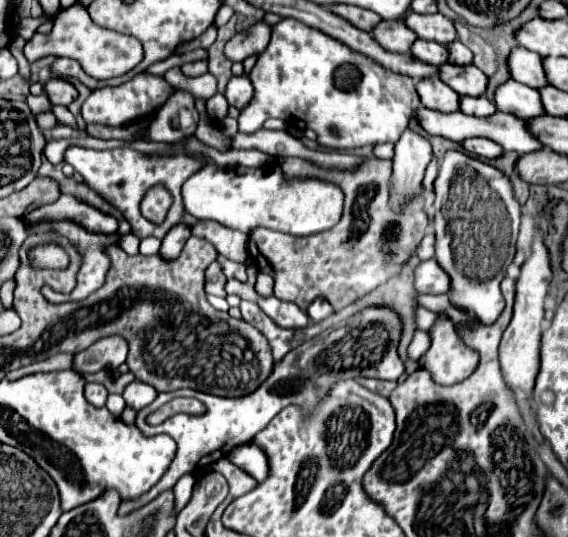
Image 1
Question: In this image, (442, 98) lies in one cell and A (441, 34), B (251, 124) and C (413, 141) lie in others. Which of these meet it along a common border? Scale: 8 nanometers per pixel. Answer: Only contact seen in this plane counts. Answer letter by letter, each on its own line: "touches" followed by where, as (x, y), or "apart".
A: apart
B: touches (418, 94)
C: apart

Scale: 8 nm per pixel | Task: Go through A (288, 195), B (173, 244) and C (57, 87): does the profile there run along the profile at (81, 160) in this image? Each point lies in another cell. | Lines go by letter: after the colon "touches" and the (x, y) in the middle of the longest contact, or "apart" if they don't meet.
A: touches (182, 185)
B: touches (171, 228)
C: apart

